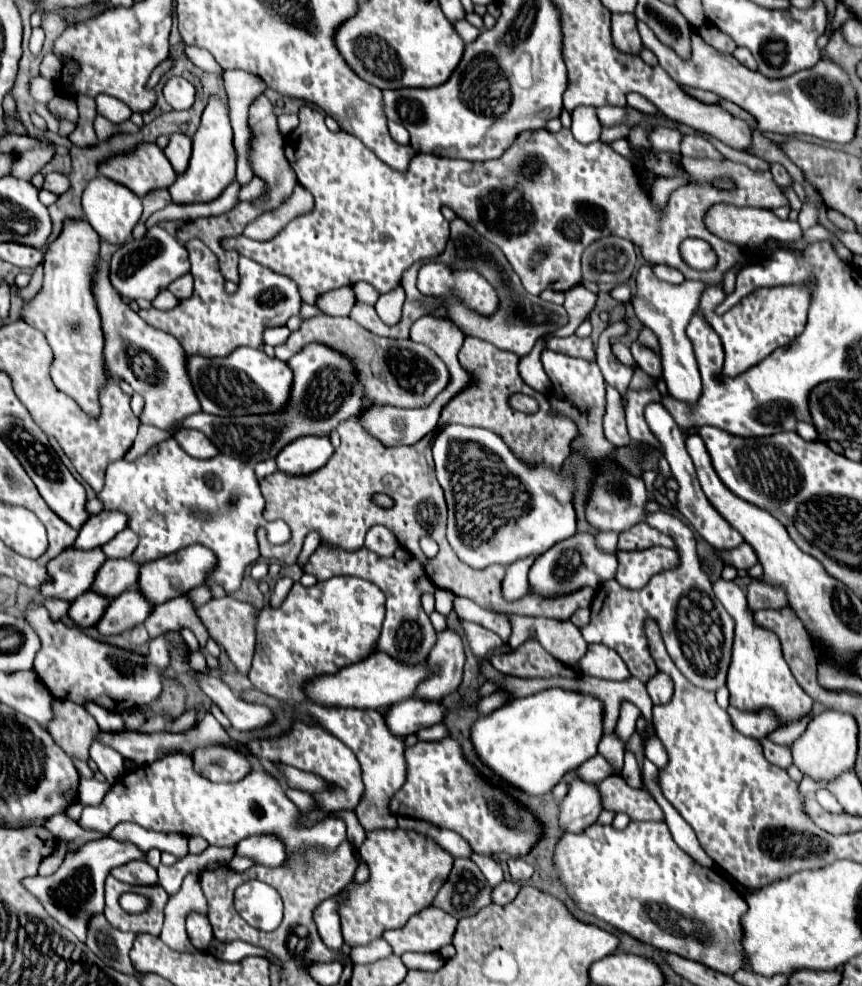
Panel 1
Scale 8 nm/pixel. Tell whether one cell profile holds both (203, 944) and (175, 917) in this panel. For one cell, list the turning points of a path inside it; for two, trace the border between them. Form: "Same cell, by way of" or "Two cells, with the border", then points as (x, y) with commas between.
Two cells, with the border (197, 951), (197, 948), (195, 948), (191, 944), (189, 935), (187, 934), (185, 920), (187, 914), (192, 911), (199, 911), (203, 914), (206, 914)

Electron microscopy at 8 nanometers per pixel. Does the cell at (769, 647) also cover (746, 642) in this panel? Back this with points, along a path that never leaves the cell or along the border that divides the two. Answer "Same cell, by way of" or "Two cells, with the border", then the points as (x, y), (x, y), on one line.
Same cell, by way of (762, 642)

